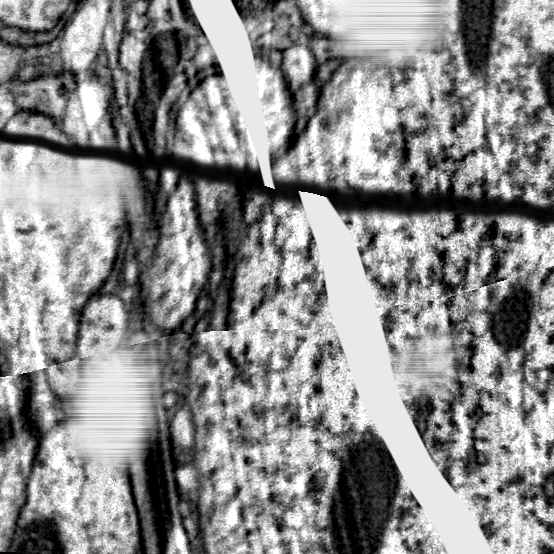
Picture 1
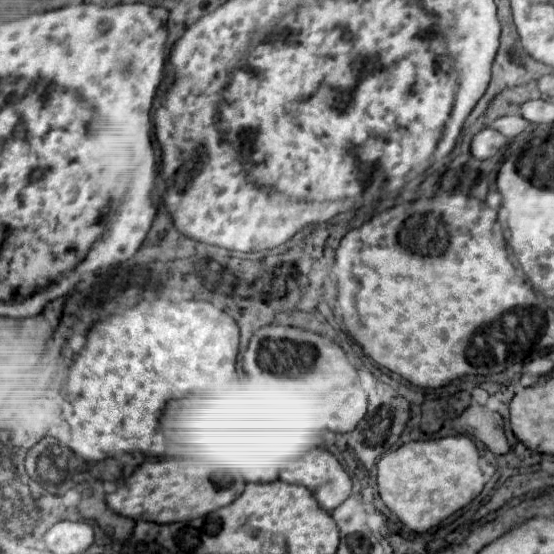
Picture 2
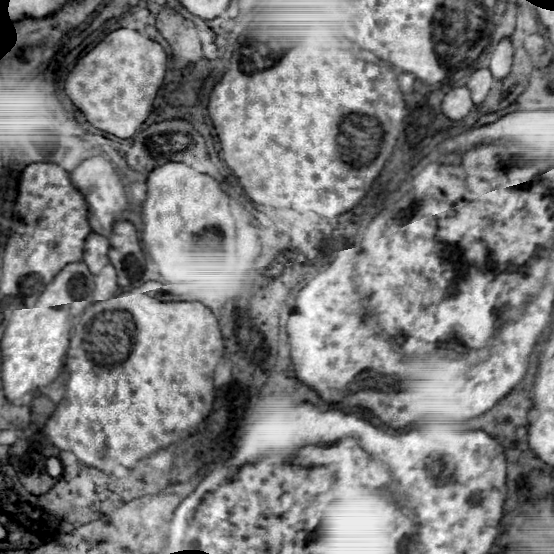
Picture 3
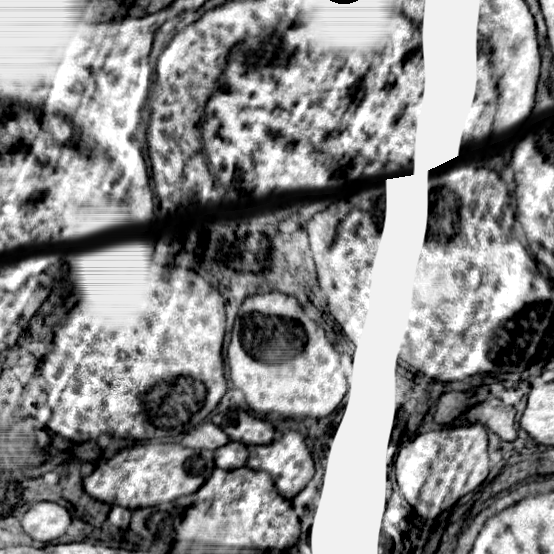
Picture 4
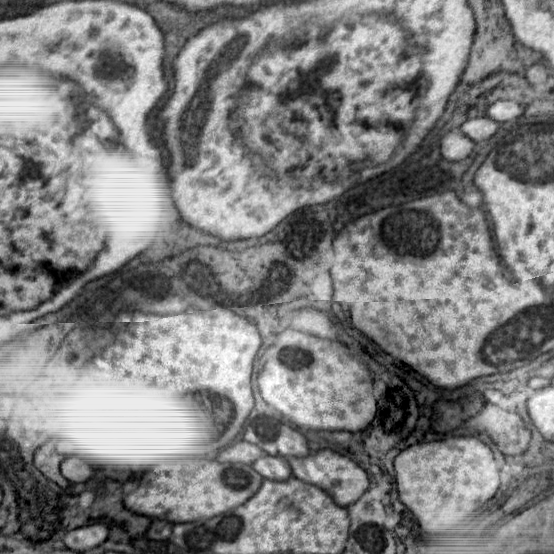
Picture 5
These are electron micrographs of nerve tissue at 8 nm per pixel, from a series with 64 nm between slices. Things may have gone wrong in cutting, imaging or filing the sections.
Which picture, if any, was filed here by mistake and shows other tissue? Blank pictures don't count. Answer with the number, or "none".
1

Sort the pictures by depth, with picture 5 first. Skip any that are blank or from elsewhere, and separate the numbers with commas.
5, 3, 2, 4

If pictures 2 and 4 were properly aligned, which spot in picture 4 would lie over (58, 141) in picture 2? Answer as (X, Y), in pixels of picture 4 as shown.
(60, 161)

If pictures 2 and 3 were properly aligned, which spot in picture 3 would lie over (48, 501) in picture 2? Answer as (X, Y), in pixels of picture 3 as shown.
(0, 461)

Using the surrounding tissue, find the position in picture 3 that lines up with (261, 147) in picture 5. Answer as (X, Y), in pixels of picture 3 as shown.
(392, 310)

